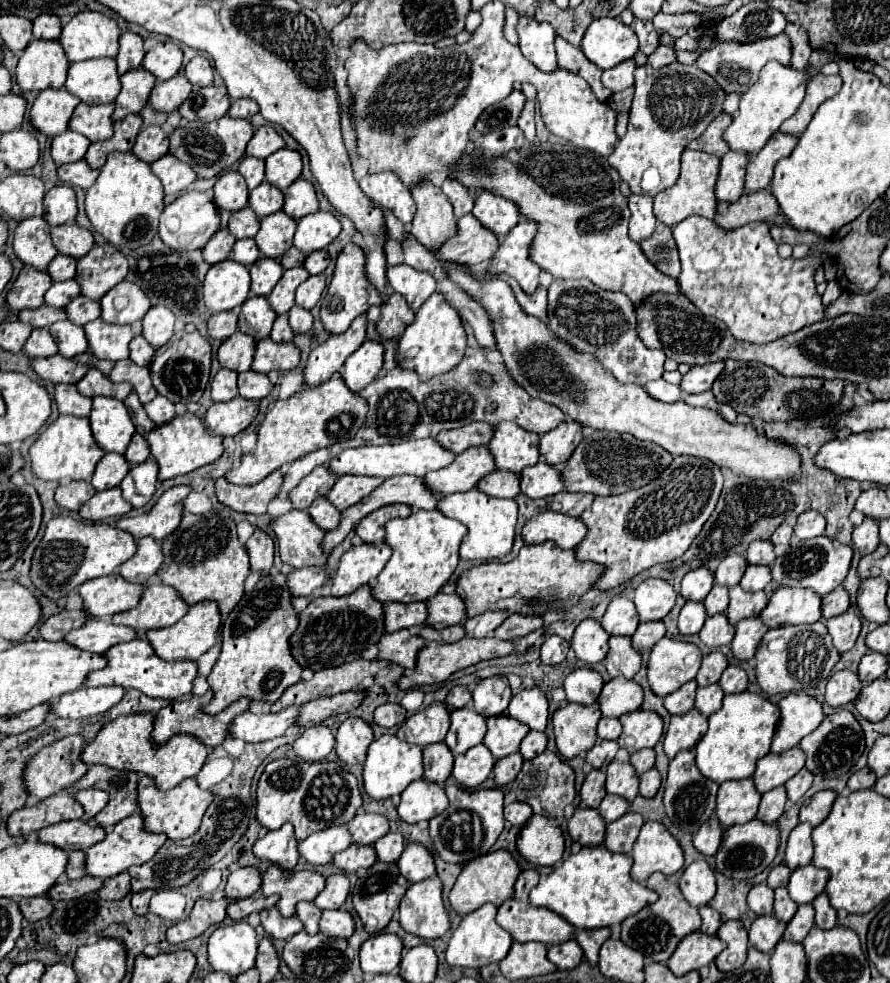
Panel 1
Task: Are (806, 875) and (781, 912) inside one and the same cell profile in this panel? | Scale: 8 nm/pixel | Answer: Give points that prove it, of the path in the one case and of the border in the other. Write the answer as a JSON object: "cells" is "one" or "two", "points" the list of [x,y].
{"cells":"two","points":[[786,887],[789,896],[791,897],[791,900],[793,900],[793,902],[796,902],[798,905]]}

